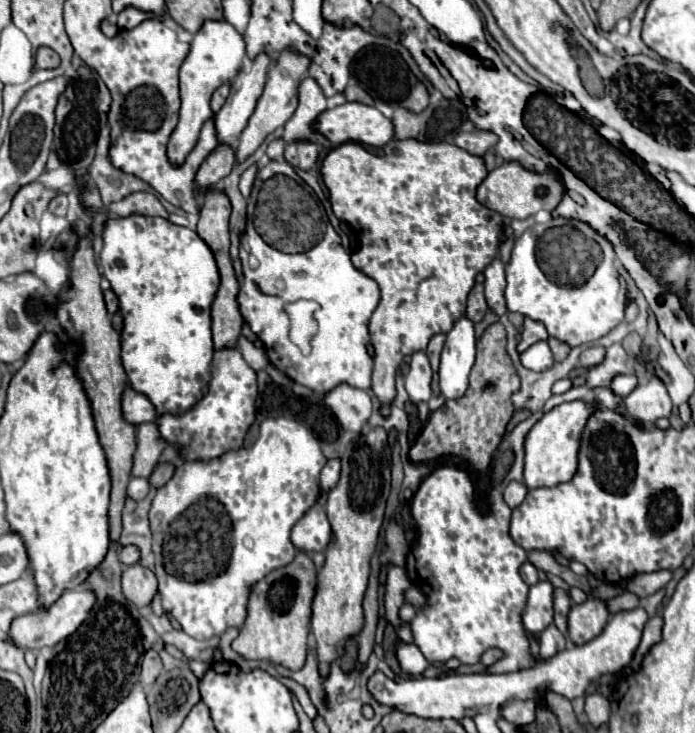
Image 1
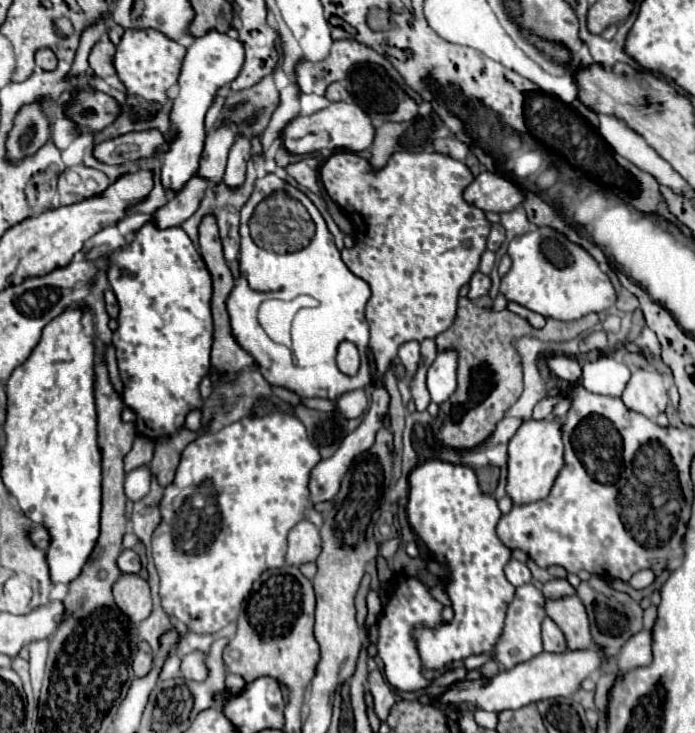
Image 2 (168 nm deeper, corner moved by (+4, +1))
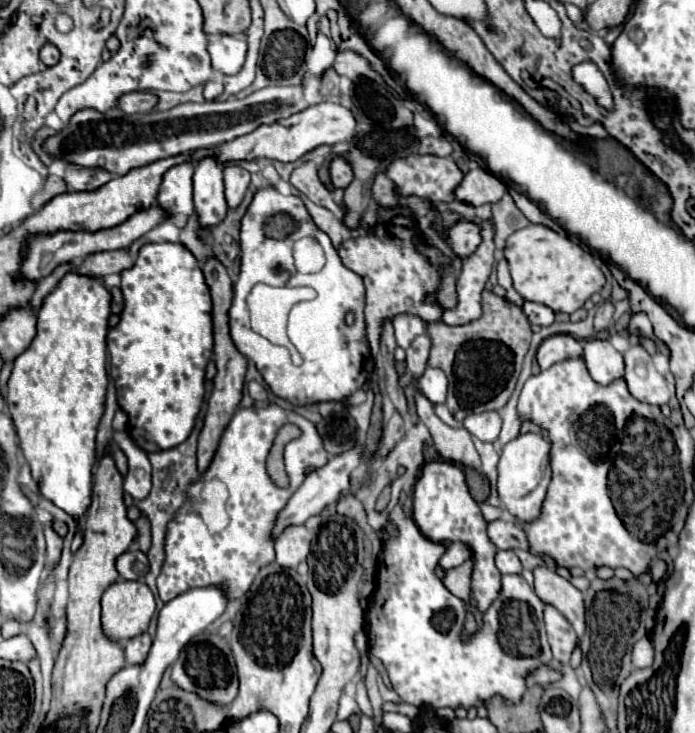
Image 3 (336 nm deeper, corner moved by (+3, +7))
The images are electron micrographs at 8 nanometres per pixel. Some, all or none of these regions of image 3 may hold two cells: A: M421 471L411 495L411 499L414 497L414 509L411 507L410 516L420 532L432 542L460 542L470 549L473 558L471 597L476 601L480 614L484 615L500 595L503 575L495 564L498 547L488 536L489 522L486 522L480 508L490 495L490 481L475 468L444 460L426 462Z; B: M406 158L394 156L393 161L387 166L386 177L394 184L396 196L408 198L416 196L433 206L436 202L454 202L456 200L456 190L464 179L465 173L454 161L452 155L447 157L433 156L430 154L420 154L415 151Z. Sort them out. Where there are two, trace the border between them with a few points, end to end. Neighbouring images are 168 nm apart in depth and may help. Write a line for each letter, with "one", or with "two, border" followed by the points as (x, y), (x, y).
A: two, border (463, 467), (467, 487), (471, 495), (480, 503)
B: one

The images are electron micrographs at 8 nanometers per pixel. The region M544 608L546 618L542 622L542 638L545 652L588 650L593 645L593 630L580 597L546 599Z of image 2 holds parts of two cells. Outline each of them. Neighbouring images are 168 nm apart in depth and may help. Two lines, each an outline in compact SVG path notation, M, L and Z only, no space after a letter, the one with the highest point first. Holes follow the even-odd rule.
M571 595L545 600L546 617L551 618L563 632L568 649L588 650L593 645L588 614L580 597Z
M549 617L544 618L542 623L544 651L550 653L562 653L563 651L568 650L566 639L561 628L559 628L559 626L557 626L557 624Z

